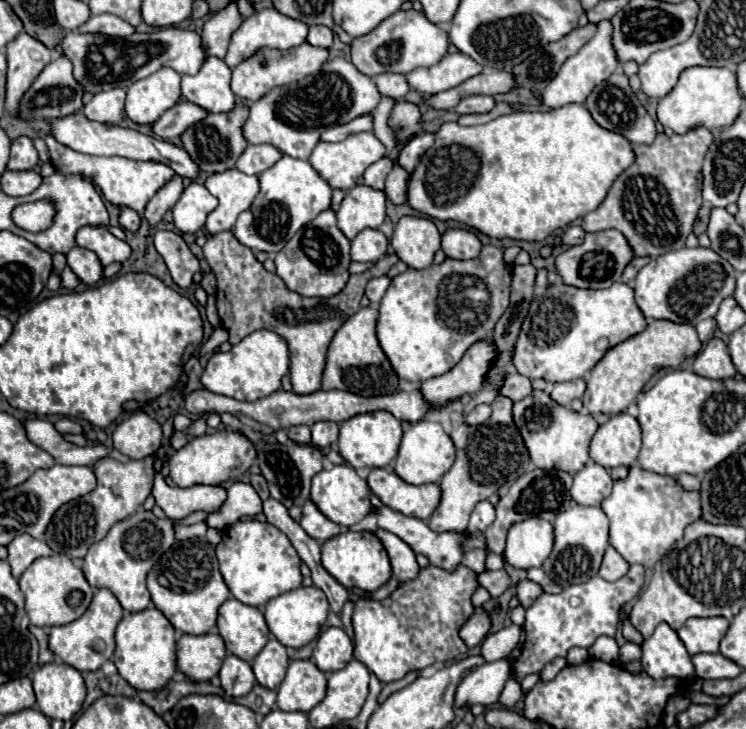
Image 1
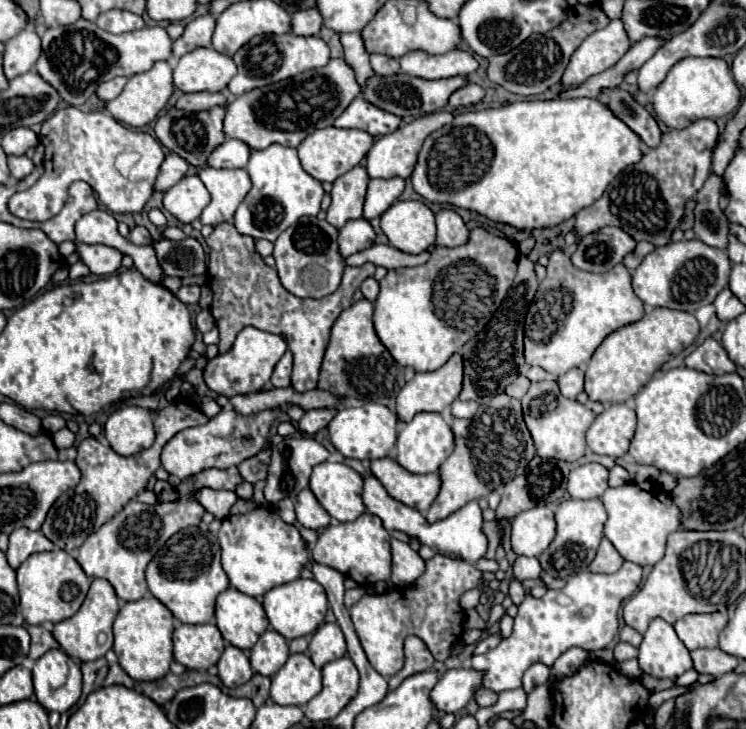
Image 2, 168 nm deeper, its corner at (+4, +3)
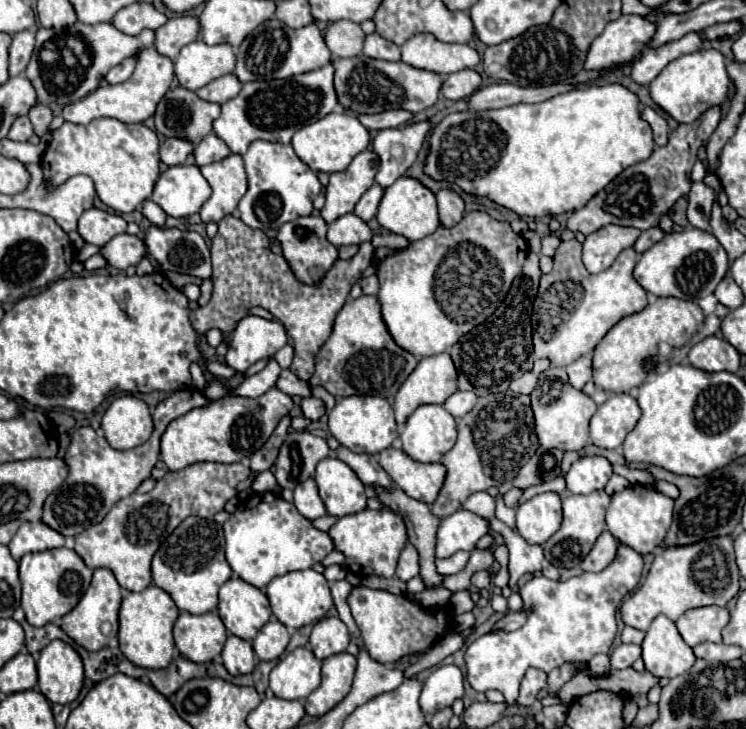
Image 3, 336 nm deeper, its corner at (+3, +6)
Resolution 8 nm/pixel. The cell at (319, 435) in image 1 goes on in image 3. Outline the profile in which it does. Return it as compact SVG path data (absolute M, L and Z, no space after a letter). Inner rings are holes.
M307 396L301 400L301 410L309 420L319 420L319 416L325 414L325 404L315 396Z

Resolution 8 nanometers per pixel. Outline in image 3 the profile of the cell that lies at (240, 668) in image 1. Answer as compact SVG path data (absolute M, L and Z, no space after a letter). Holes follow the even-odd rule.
M233 634L225 642L223 652L221 652L221 658L223 658L225 668L233 676L253 672L253 668L257 664L257 658L255 658L255 652L253 652L251 642L247 642L243 638L237 638Z

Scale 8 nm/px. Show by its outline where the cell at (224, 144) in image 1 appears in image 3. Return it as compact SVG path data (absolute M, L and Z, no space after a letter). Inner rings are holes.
M177 86L169 90L155 112L155 128L167 138L187 138L197 144L211 132L211 124L219 114L219 104L197 98L195 92Z

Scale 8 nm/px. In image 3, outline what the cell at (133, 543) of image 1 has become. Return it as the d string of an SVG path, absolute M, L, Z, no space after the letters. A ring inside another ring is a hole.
M197 462L179 472L167 470L163 478L157 480L155 488L147 494L133 492L129 498L119 500L109 514L99 522L89 526L83 534L75 536L75 552L85 560L89 568L109 568L119 586L131 592L141 592L151 584L151 558L161 544L161 534L177 528L187 516L213 518L227 500L237 494L237 484L251 474L247 464L217 464L217 462Z

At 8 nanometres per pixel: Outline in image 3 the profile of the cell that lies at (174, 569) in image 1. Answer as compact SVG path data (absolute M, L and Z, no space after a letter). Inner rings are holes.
M189 516L161 544L153 556L153 580L163 588L179 610L205 614L217 608L217 590L231 578L231 566L225 560L225 538L215 520Z

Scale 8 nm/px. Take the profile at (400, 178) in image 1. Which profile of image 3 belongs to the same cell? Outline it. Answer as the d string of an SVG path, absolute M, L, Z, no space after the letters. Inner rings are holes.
M373 184L373 186L361 196L361 200L357 202L357 206L355 206L353 212L355 212L363 222L369 222L369 220L375 216L375 212L377 212L377 206L379 206L379 202L381 202L381 196L383 196L383 188L377 186L377 184Z

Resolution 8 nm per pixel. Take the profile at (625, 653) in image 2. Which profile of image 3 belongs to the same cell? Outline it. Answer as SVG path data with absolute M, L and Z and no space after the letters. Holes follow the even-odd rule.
M621 644L611 652L611 668L629 668L637 658L641 658L641 646Z

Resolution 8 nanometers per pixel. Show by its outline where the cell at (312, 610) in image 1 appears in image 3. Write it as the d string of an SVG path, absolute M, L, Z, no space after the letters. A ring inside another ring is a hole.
M313 568L295 570L295 572L289 572L289 574L273 578L267 584L267 592L265 594L269 594L269 602L271 602L271 610L273 610L275 618L281 624L285 624L287 628L291 628L291 630L321 620L327 614L327 610L333 606L329 582L325 580L323 574L315 572Z

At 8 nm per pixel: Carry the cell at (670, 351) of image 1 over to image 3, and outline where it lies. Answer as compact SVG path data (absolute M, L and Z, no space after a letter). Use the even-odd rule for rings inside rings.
M657 298L657 302L647 304L641 312L625 316L605 334L605 338L595 348L593 382L607 392L629 392L631 388L643 384L651 372L655 372L659 362L657 350L661 342L673 348L681 348L691 340L703 320L705 314L699 304L679 298Z

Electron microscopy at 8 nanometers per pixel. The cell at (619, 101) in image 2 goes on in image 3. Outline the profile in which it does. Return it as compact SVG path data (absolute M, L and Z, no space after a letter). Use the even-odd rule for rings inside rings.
M643 108L643 120L647 120L653 128L653 136L655 136L655 144L657 146L665 146L669 140L669 124L663 116L659 116L653 108Z

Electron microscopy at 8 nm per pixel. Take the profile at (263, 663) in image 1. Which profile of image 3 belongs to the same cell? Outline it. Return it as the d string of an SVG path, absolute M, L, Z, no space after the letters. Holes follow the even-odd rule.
M273 616L255 636L253 650L259 656L259 660L275 660L279 658L287 644L289 644L289 630Z

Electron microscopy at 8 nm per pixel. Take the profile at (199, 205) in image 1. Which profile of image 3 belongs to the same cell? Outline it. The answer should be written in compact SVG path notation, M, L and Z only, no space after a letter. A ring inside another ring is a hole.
M169 166L159 174L151 200L159 204L167 216L187 218L203 206L212 190L197 166Z

